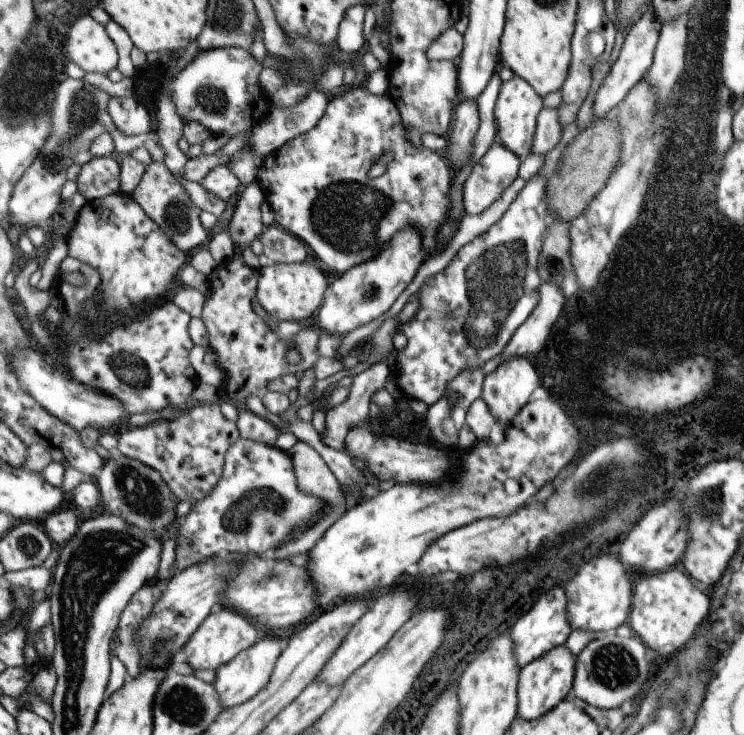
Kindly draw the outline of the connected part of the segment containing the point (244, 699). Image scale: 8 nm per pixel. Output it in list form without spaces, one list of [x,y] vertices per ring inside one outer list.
[[[263,636],[254,647],[247,648],[247,651],[237,656],[231,663],[225,664],[216,671],[213,684],[215,690],[219,692],[219,700],[224,709],[247,703],[251,698],[258,696],[267,684],[270,684],[271,674],[275,671],[279,656],[284,652],[284,645],[284,642],[275,636],[269,636],[269,638]]]

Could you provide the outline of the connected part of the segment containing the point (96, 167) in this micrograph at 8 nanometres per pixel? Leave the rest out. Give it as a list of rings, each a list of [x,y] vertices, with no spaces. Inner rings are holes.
[[[95,158],[83,165],[77,178],[78,190],[87,200],[102,199],[115,193],[121,193],[119,170],[121,163],[113,158]]]

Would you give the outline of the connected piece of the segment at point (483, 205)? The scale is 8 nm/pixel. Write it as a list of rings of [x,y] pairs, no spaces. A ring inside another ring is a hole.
[[[496,140],[464,184],[466,214],[483,214],[501,199],[503,192],[519,178],[521,162],[520,156]]]

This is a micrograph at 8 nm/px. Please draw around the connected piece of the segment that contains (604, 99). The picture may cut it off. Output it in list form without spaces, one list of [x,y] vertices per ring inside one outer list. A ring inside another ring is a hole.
[[[655,9],[652,12],[644,12],[641,18],[629,28],[617,60],[612,64],[608,75],[596,92],[593,103],[593,122],[597,119],[605,119],[607,116],[612,115],[618,104],[625,100],[629,91],[650,70],[654,61],[654,52],[660,39],[661,29],[662,22],[657,17]]]

